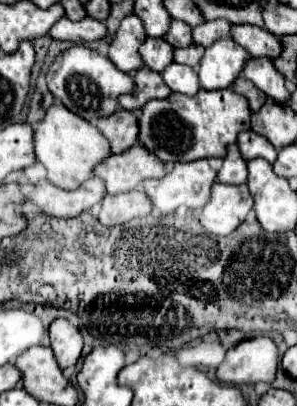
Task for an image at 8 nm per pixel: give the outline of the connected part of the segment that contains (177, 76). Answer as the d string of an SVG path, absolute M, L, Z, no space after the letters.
M172 63L164 73L162 73L166 85L176 91L176 93L186 93L186 95L196 95L202 85L198 81L198 73L188 67L188 65L180 65L180 63Z

